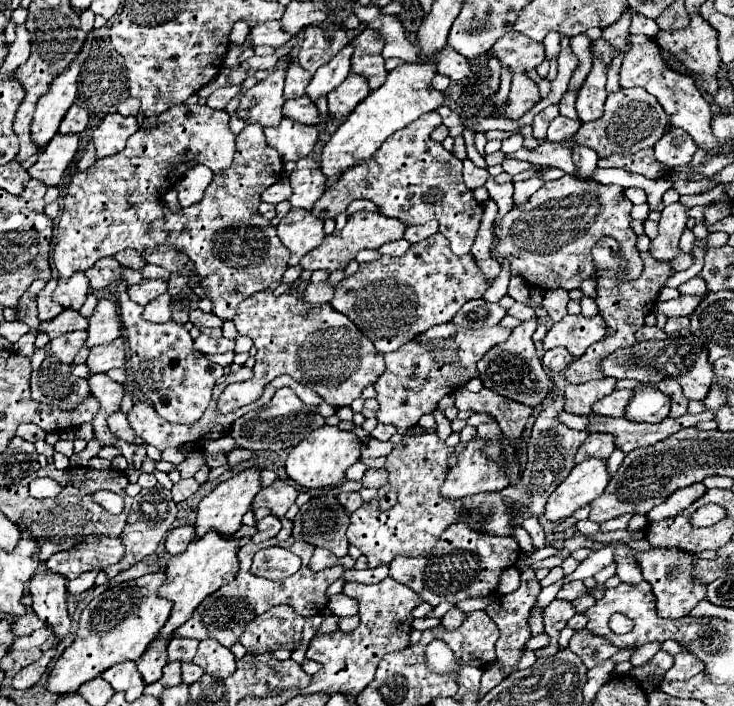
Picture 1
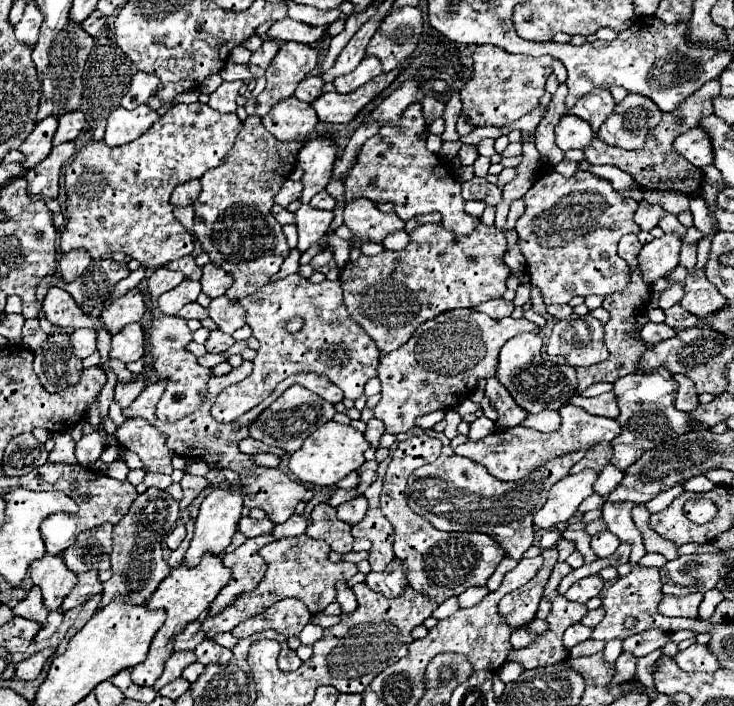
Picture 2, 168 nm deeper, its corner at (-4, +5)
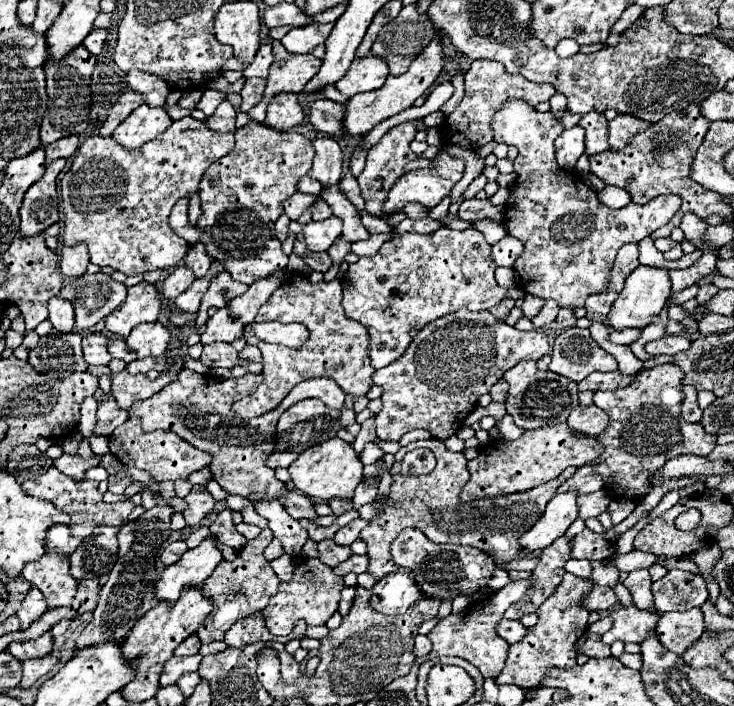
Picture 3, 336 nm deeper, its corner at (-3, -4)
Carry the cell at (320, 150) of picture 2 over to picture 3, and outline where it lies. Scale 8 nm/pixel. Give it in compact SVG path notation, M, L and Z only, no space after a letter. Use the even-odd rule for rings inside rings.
M318 137L314 141L314 163L310 169L310 177L318 179L324 187L326 185L336 185L342 179L342 149L332 137Z

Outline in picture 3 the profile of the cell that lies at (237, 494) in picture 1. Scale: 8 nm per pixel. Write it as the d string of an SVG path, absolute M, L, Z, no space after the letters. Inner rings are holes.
M208 537L198 547L188 549L180 561L166 567L154 585L156 599L174 605L180 591L186 587L200 587L222 561L222 553L216 547L214 537Z

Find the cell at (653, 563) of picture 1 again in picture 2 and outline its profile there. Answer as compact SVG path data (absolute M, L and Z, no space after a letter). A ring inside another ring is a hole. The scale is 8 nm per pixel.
M699 592L689 594L689 596L671 596L671 594L663 594L663 598L661 598L661 602L659 602L659 612L661 612L663 616L695 618L701 600L703 600L703 594L699 594Z

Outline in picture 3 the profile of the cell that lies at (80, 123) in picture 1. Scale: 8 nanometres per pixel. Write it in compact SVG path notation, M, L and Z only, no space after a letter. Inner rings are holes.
M70 135L70 137L58 139L56 143L46 145L46 147L44 147L44 153L46 153L46 163L52 163L52 161L56 161L56 159L60 159L60 157L64 157L64 159L72 157L72 155L76 153L78 145L80 145L80 139L78 139L76 135Z

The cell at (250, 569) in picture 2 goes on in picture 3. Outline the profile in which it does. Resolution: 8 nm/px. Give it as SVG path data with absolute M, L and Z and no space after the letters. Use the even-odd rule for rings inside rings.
M264 529L256 539L248 541L236 555L234 561L222 561L214 573L204 581L202 585L202 595L212 599L212 613L204 619L204 625L200 623L196 635L200 637L202 643L212 643L212 641L222 641L224 633L244 615L252 615L256 611L262 611L268 605L268 599L278 593L280 579L270 567L270 563L264 559L264 549L272 541L272 531Z

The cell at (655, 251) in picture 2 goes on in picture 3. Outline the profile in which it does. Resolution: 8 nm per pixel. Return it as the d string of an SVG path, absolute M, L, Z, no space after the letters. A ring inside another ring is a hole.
M640 265L632 275L626 279L624 289L620 291L618 299L612 303L612 311L608 313L608 325L616 331L622 329L644 329L652 323L652 319L666 307L666 299L670 295L670 277L668 269L654 269Z

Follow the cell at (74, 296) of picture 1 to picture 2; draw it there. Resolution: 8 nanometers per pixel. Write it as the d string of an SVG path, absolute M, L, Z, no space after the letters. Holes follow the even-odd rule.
M73 250L69 254L63 254L59 260L61 280L63 282L77 280L89 264L91 264L91 258L89 258L89 254L85 254L85 250Z

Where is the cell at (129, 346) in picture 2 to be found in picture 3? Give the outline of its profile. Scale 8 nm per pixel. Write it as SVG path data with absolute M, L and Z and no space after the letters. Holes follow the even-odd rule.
M144 323L136 327L126 339L126 345L136 351L138 359L150 357L150 355L162 355L170 343L170 333L162 323Z

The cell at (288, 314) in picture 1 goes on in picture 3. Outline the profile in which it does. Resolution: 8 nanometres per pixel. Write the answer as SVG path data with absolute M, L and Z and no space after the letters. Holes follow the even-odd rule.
M294 273L258 309L256 319L254 319L256 323L262 323L262 321L294 323L296 321L296 323L306 325L310 335L302 347L290 349L290 347L278 347L278 345L264 343L254 335L254 331L250 327L246 327L246 331L244 331L246 341L250 345L256 345L262 351L262 357L264 357L262 373L266 379L258 391L240 399L234 405L234 411L242 419L258 417L258 415L264 415L264 413L276 409L294 385L298 385L300 381L318 377L318 375L334 379L344 389L344 393L348 393L352 397L360 397L360 395L368 393L368 389L372 387L372 373L374 373L374 369L370 367L370 355L368 355L370 335L362 323L348 319L344 315L340 299L342 299L340 279L310 283L306 275Z

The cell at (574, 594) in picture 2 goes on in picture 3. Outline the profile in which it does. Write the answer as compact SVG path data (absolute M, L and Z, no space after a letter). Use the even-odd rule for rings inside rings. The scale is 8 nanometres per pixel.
M594 587L590 595L584 599L584 607L588 611L610 611L612 607L618 605L618 599L614 595L614 589L610 587Z

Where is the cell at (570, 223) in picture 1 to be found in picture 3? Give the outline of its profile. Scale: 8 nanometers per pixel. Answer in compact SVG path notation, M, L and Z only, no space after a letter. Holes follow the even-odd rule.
M522 99L506 101L494 113L492 129L494 141L514 145L518 149L518 157L514 159L514 171L518 173L518 177L510 187L510 199L504 205L504 225L508 233L524 245L522 255L514 263L514 271L518 273L522 289L530 295L542 297L546 301L554 299L560 307L584 307L588 295L604 291L618 249L626 243L640 243L644 237L650 237L656 229L664 227L682 205L682 199L678 195L658 195L644 205L630 203L622 209L606 207L598 201L596 191L592 191L572 171L564 171L556 163L554 142L564 131L564 125L550 113L538 113Z

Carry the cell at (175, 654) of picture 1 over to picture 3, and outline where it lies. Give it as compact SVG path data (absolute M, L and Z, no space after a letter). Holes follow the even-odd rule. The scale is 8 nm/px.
M190 635L188 639L184 639L180 645L178 645L178 649L174 651L176 655L194 655L194 653L198 653L198 649L200 649L200 639L196 637L196 635Z

